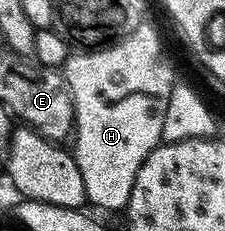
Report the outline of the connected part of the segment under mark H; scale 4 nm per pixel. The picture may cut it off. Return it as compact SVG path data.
M147 22L139 23L130 36L97 50L82 50L71 55L64 65L66 85L74 100L74 131L72 155L78 164L80 178L84 178L86 199L98 208L125 209L136 174L153 148L163 143L162 127L164 110L168 110L168 98L176 83L174 72L162 53L162 40L158 32Z

